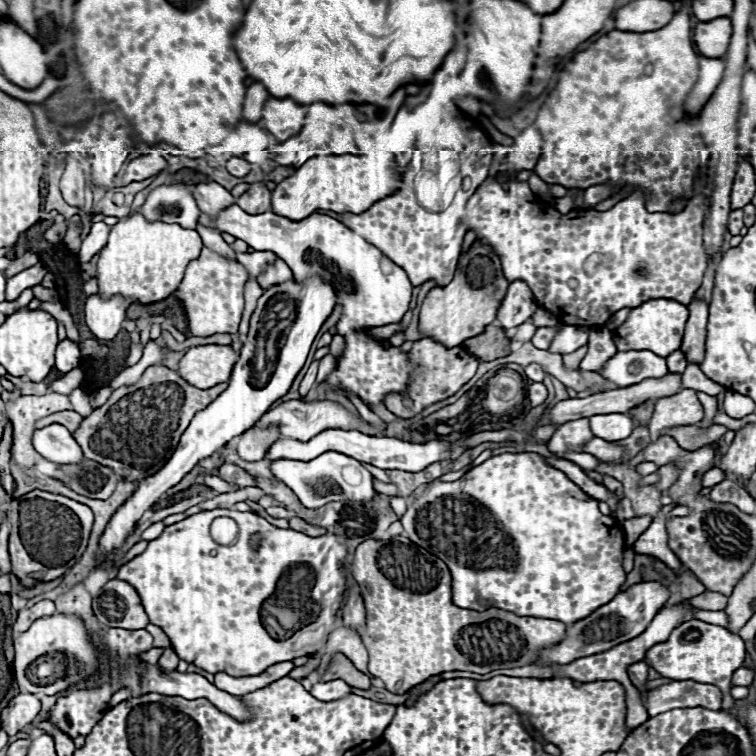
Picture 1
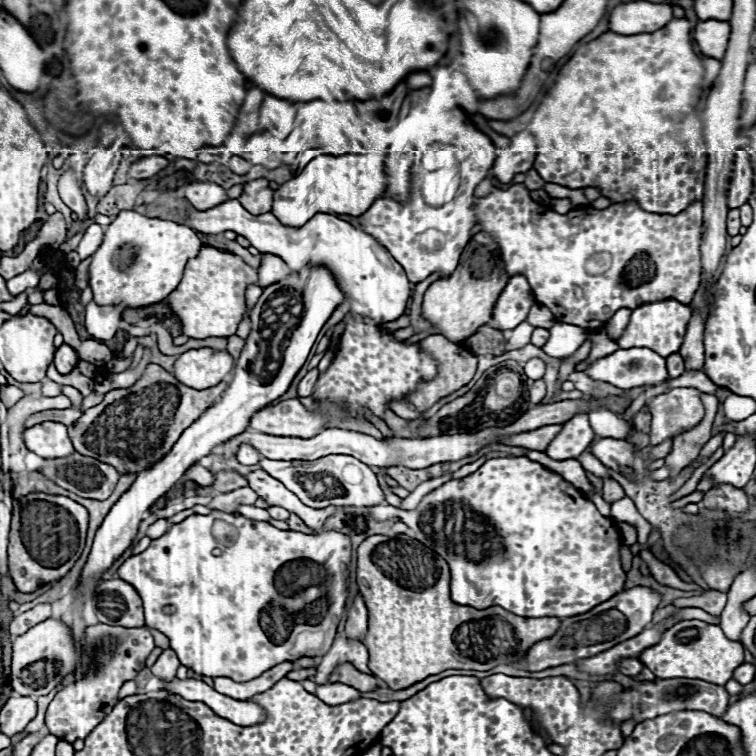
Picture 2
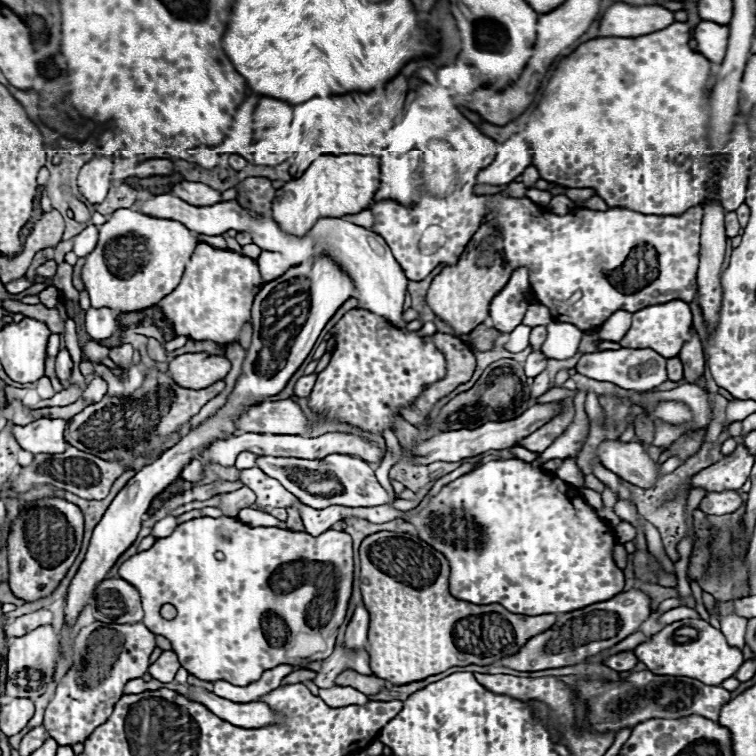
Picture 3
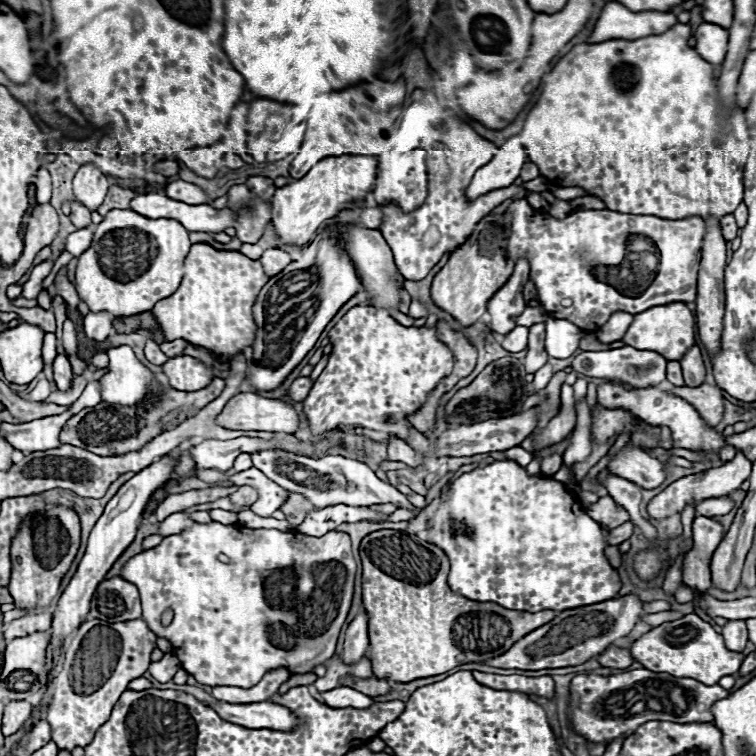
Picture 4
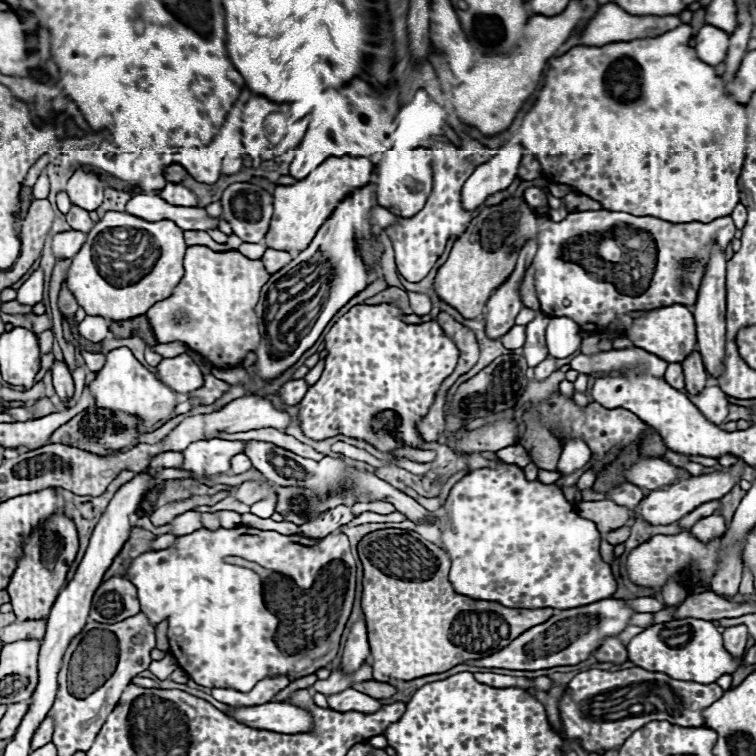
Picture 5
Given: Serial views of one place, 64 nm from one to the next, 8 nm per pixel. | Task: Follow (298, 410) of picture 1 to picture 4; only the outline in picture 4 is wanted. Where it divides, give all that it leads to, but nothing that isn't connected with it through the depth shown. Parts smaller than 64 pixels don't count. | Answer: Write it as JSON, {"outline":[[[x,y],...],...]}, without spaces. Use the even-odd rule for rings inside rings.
{"outline":[[[252,392],[236,394],[216,422],[228,430],[256,430],[256,432],[284,432],[294,434],[300,426],[298,414],[292,404],[270,400]]]}

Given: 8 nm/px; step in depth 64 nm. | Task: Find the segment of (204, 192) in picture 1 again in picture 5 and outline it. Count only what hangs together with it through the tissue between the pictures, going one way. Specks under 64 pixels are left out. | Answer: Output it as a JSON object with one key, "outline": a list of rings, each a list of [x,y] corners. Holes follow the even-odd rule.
{"outline":[[[168,182],[166,188],[160,190],[160,196],[170,204],[190,204],[190,206],[198,204],[198,196],[190,188],[186,188],[184,184]]]}

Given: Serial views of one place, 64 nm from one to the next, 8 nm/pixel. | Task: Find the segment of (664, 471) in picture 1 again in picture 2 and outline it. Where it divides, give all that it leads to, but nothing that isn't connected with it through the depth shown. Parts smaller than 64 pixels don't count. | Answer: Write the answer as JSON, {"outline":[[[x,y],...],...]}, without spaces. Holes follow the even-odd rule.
{"outline":[[[702,394],[702,402],[704,402],[704,408],[706,408],[706,416],[690,432],[686,432],[682,436],[676,436],[674,438],[674,448],[666,456],[664,466],[670,468],[670,478],[678,476],[686,466],[690,466],[690,462],[698,456],[700,448],[710,440],[712,422],[714,422],[714,416],[718,412],[718,398],[714,394]]]}

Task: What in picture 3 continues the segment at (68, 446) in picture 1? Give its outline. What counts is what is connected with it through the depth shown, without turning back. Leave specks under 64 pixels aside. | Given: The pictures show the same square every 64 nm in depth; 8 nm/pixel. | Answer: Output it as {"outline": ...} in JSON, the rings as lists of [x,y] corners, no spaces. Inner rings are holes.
{"outline":[[[40,418],[28,426],[14,426],[12,432],[18,444],[32,454],[58,454],[68,448],[64,440],[64,420]]]}

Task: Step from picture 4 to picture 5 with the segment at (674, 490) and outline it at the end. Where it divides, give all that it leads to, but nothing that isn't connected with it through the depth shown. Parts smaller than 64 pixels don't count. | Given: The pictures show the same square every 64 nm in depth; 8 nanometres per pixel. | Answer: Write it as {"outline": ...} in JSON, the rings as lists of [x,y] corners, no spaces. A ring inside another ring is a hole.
{"outline":[[[738,458],[738,462],[730,468],[724,468],[720,472],[712,472],[708,476],[688,476],[684,480],[680,480],[678,484],[672,484],[670,488],[664,490],[654,490],[650,492],[638,506],[636,506],[636,518],[646,520],[648,524],[670,524],[676,522],[680,518],[684,518],[688,512],[692,512],[698,504],[704,504],[706,500],[720,500],[722,496],[726,496],[740,480],[742,480],[742,472],[746,468],[746,462],[742,458]]]}

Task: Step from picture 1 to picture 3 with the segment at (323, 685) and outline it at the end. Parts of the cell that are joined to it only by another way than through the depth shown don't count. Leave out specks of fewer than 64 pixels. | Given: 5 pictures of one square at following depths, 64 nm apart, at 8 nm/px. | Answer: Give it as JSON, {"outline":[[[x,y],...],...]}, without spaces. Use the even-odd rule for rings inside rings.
{"outline":[[[332,686],[332,688],[320,688],[318,696],[330,704],[332,708],[338,706],[350,706],[350,704],[366,704],[368,696],[350,688],[350,686]]]}

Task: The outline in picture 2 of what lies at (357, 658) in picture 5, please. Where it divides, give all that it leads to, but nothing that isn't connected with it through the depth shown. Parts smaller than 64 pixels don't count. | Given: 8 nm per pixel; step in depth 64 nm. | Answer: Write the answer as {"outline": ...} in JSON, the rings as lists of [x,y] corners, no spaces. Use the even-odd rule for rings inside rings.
{"outline":[[[356,594],[346,614],[346,636],[362,640],[366,634],[366,628],[368,628],[368,612],[366,612],[362,596]]]}

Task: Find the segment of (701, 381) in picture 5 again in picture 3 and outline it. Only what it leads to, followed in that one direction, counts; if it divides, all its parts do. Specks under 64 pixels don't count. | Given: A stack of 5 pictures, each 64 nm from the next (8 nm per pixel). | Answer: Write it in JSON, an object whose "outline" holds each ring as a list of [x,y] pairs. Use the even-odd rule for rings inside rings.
{"outline":[[[692,328],[690,340],[682,346],[682,352],[678,354],[682,364],[684,364],[684,378],[688,382],[694,382],[704,374],[704,352],[702,352],[702,342],[698,332]]]}

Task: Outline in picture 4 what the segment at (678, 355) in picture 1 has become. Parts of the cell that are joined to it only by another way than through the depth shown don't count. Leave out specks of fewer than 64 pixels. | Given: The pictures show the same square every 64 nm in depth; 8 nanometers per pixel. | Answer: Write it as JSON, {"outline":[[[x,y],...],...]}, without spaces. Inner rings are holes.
{"outline":[[[670,360],[668,362],[668,380],[674,384],[674,386],[682,386],[684,380],[682,380],[682,370],[680,370],[680,362],[676,360]]]}

